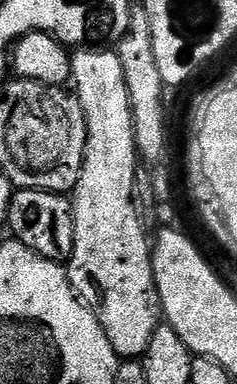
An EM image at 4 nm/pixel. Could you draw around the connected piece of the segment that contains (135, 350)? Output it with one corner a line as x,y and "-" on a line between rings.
97,46
74,51
72,58
71,84
83,110
83,118
87,122
87,142
79,182
71,193
75,246
67,261
69,284
81,303
97,315
97,321
103,326
118,357
140,358
145,355
153,331
158,326
159,301
157,287
153,281
151,240
139,226
138,215
134,213
132,205
132,186
135,185
135,174
139,167
139,153
133,129
133,107
123,74
123,62
119,62
116,51
102,50

